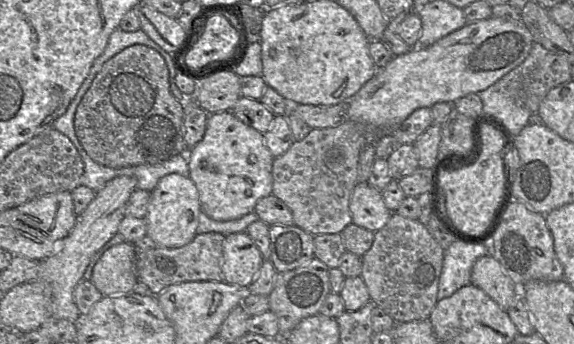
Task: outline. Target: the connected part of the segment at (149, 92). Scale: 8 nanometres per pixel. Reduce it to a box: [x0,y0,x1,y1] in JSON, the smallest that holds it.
[74,44,191,169]

